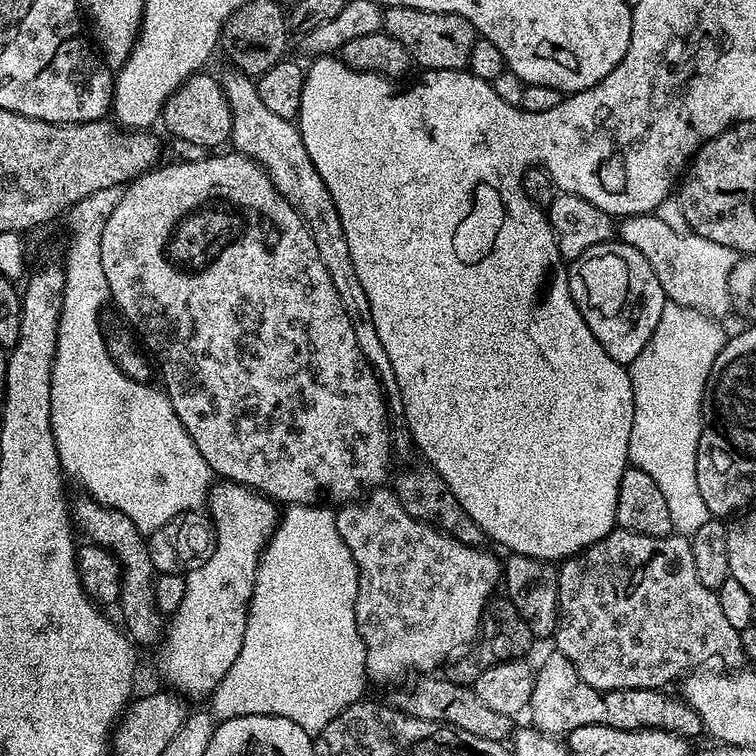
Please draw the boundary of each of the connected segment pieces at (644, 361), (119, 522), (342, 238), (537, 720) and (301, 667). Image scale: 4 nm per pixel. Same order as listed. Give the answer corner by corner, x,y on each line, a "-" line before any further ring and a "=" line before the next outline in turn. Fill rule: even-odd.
665,303
662,318
658,318
658,326
646,342
642,354
634,358
630,366
632,373
632,389
634,390
634,426
630,430
630,446
628,459
635,467
646,470
655,484
661,488
666,497
666,507
670,509
670,522
679,535
691,538
710,518
706,510
706,502
702,502
702,493
698,491
698,470
696,455
702,427
704,411
704,388
708,384
708,375
714,366
714,358
724,349
726,332
720,329
721,321
699,312
696,308
687,308
681,304
=
83,498
71,505
70,515
74,521
75,527
85,532
87,539
91,543
102,546
120,564
120,573
122,574
122,586
120,587
120,599
118,609
120,608
119,619
129,636
141,649
155,649
163,641
166,635
166,616
158,610
156,601
156,577
158,575
156,567
150,562
148,553
148,542
145,533
139,532
122,514
113,508
107,508
104,504
99,504
97,500
=
228,70
228,73
222,76
222,83
224,97
232,115
231,147
261,164
270,182
274,182
278,194
282,194
282,198
286,198
286,202
290,202
290,206
294,206
294,210
298,210
298,214
304,219
304,225
314,238
314,246
318,246
322,266
326,266
326,274
330,274
330,282
334,282
334,290
338,290
342,310
346,310
350,326
354,326
358,350
362,350
366,362
380,379
389,413
396,418
403,417
404,403
398,390
394,366
390,366
390,358
382,347
381,340
378,339
374,314
370,314
370,298
366,298
366,290
362,290
362,281
354,271
354,261
350,259
350,246
346,246
346,234
342,230
342,218
338,218
334,198
330,198
326,184
322,182
318,170
314,170
314,162
310,162
310,154
306,154
306,142
302,142
299,127
293,121
278,118
278,114
272,113
264,105
262,98
258,98
256,80
253,77
=
553,651
551,655
541,662
540,668
535,669
530,703
531,723
548,736
564,738
578,730
578,726
614,726
614,730
657,728
685,738
693,738
705,731
702,718
683,698
675,700
667,696
667,691
655,688
623,688
603,692
594,686
586,686
578,670
574,670
572,663
561,652
=
289,504
283,509
279,517
276,531
268,540
263,554
260,556
260,565
256,575
256,585
252,600
248,604
248,617
246,618
246,638
242,638
242,650
238,650
238,658
234,658
234,666
226,670
226,678
211,693
210,711
217,721
229,720
230,718
242,718
243,716
277,716
278,718
290,718
302,730
310,734
321,732
342,710
346,710
352,704
359,704
365,699
364,684
369,683
368,671
366,670
366,646
362,640
362,634
358,630
356,621
356,599
358,598
358,582
360,571
350,554
350,546
342,542
342,534
338,534
336,525
336,512
328,506
314,504

